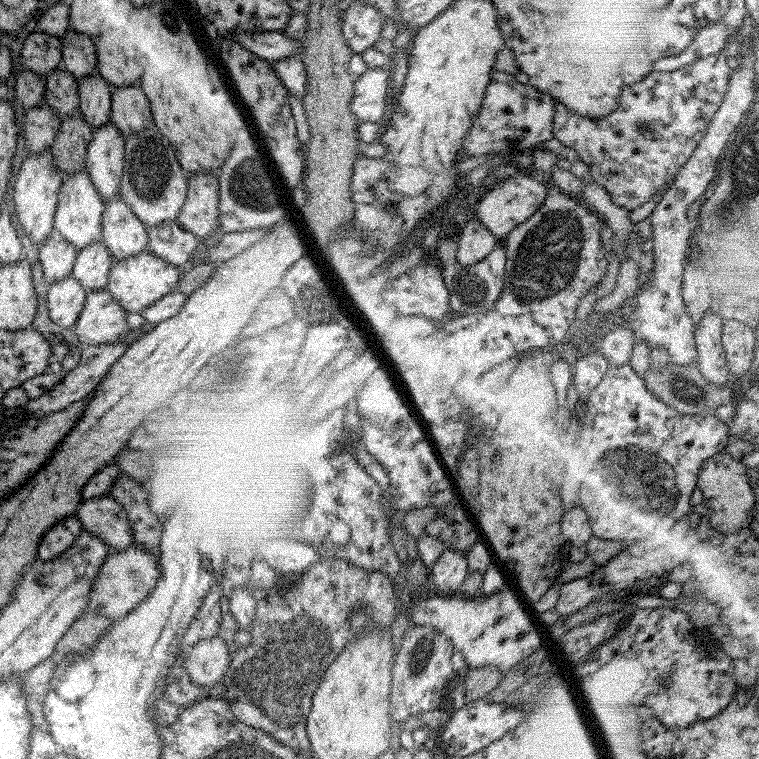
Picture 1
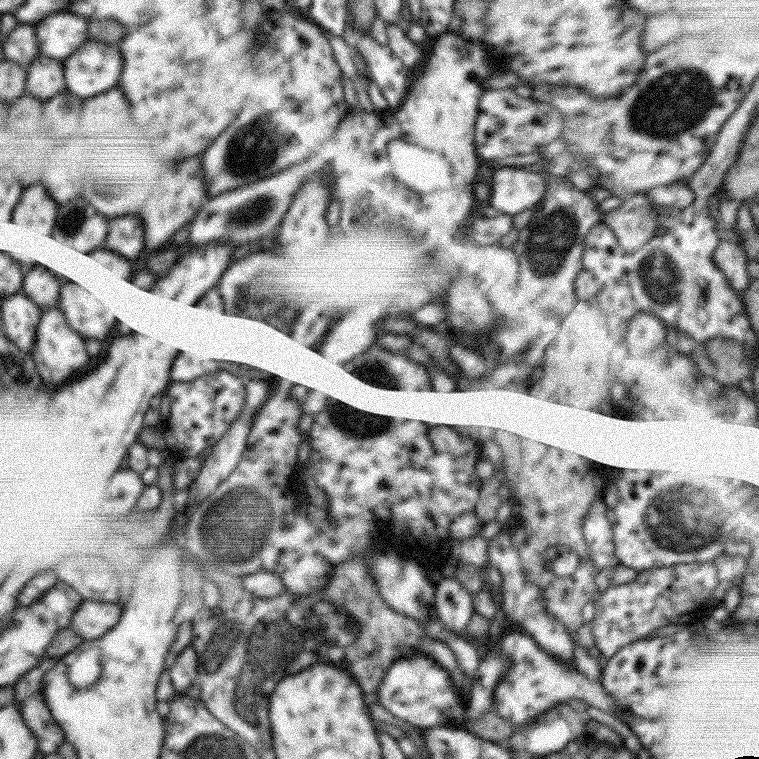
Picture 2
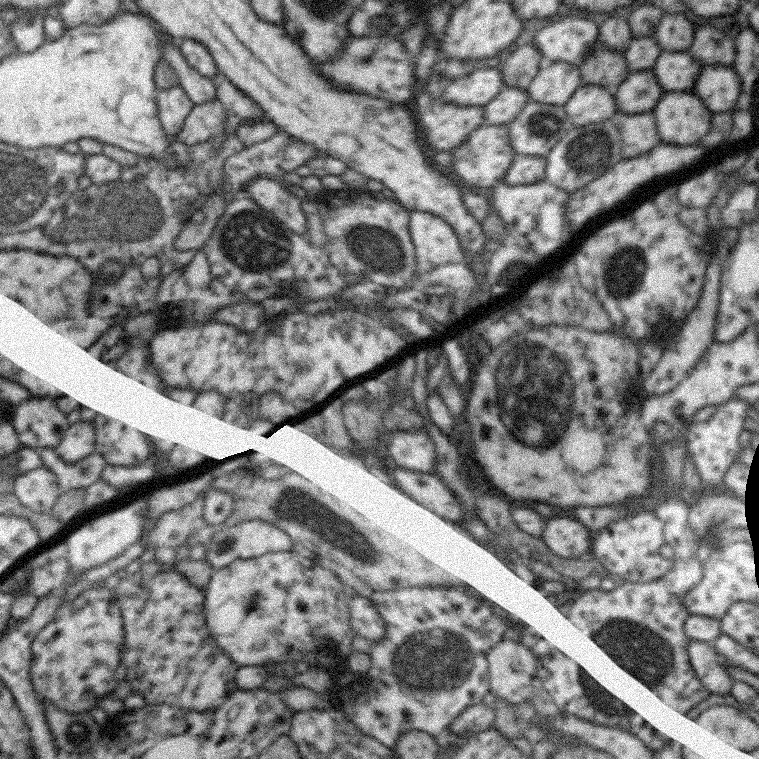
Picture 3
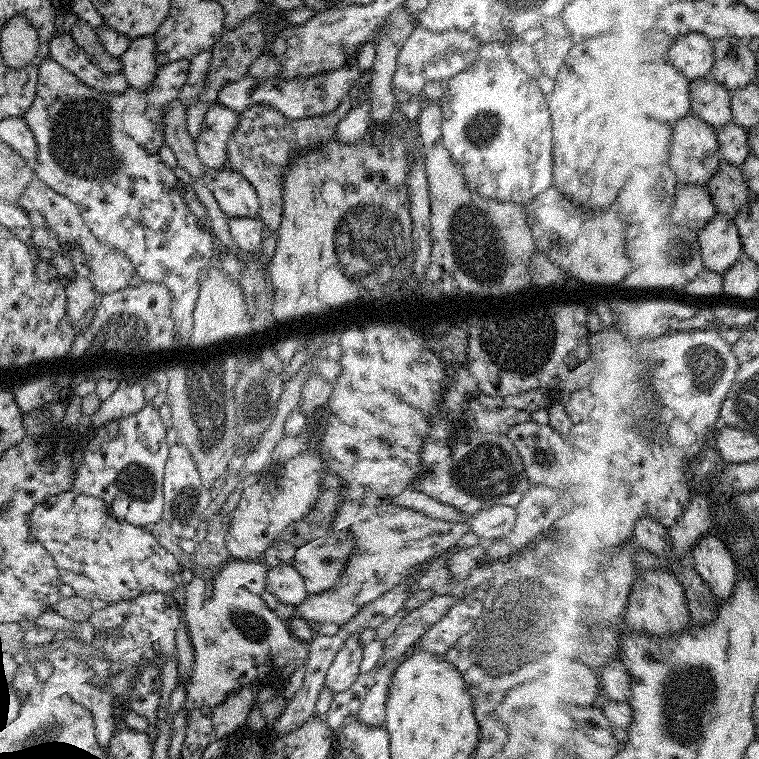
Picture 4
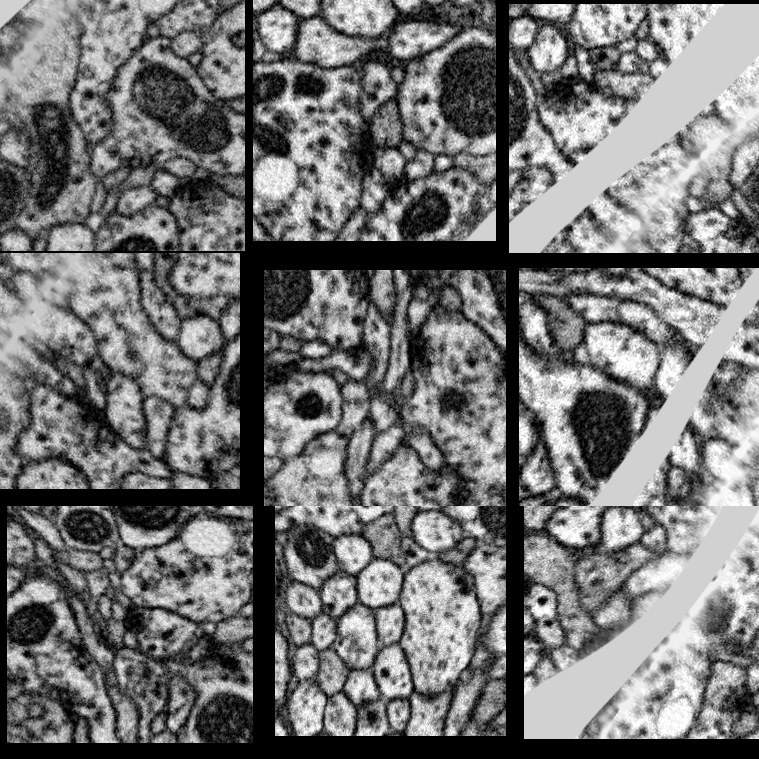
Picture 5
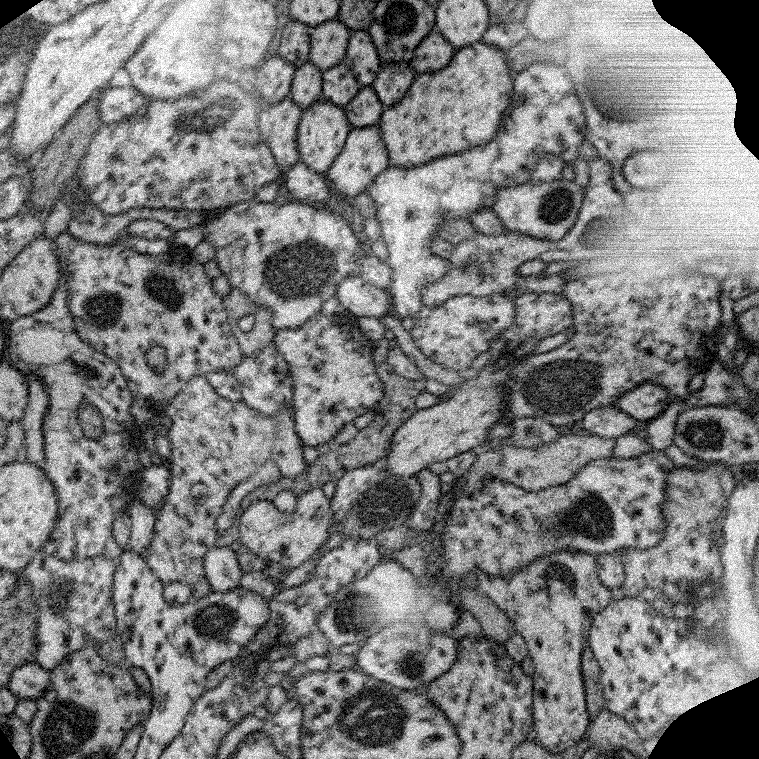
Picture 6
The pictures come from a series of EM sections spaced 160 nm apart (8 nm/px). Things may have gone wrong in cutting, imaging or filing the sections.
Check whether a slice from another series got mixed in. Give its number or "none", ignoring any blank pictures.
none

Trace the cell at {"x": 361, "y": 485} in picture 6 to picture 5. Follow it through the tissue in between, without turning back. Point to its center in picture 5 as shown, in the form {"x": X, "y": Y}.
{"x": 751, "y": 151}

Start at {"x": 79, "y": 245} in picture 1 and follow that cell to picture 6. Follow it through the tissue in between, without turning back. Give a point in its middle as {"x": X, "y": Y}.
{"x": 329, "y": 44}

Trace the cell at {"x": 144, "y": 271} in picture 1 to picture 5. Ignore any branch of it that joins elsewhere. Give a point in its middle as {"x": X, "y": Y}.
{"x": 357, "y": 6}

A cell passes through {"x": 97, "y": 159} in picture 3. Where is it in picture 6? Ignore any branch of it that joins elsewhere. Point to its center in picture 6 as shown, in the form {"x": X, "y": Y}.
{"x": 8, "y": 393}

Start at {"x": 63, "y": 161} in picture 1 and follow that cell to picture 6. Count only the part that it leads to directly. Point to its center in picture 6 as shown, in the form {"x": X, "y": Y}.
{"x": 356, "y": 11}

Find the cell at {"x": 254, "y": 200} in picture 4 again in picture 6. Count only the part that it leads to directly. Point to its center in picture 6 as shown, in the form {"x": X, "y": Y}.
{"x": 643, "y": 404}

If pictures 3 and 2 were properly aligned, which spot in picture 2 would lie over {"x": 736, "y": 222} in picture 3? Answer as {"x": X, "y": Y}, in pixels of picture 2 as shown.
{"x": 255, "y": 1}

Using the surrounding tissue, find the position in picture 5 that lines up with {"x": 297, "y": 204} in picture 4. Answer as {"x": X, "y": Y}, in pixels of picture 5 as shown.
{"x": 471, "y": 491}

